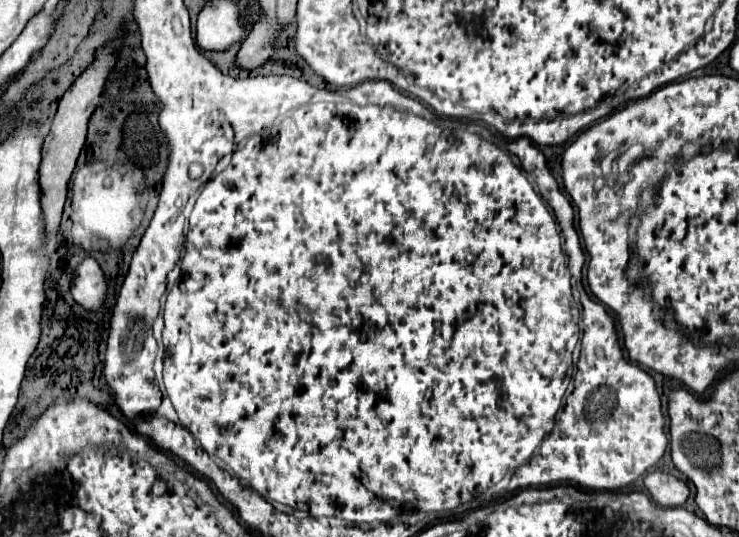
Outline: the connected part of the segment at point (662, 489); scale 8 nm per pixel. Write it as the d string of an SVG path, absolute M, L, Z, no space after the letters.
M660 470L656 472L650 472L646 478L644 478L644 486L648 488L650 496L660 504L660 506L666 506L666 508L674 508L674 506L682 506L688 496L690 496L690 488L686 482L678 480L676 476L672 474L664 474Z

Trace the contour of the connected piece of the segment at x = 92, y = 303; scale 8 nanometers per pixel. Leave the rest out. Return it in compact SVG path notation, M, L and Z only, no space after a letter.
M86 258L78 266L72 282L72 296L82 308L90 312L96 312L104 304L108 296L108 286L104 272L94 258Z

